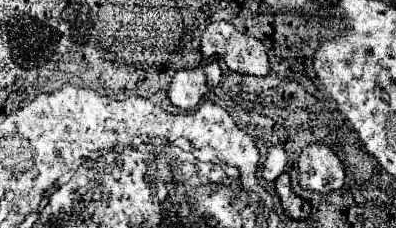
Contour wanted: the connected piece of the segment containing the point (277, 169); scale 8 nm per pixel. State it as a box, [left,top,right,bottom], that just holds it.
[263,144,287,182]

